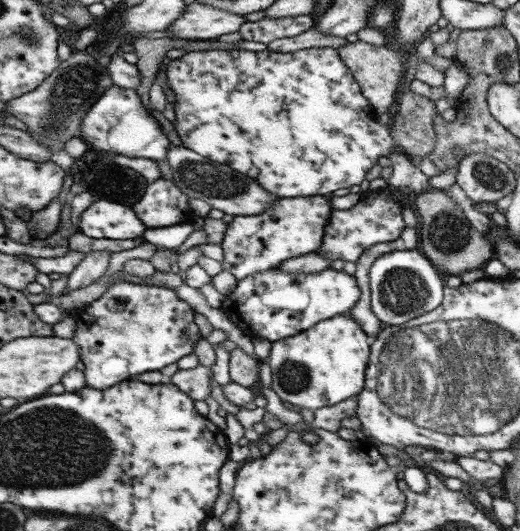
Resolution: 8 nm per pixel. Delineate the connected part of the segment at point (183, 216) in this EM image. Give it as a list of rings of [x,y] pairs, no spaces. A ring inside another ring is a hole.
[[[159,177],[146,185],[132,210],[145,228],[171,227],[195,218],[188,208],[188,198],[171,180]]]

